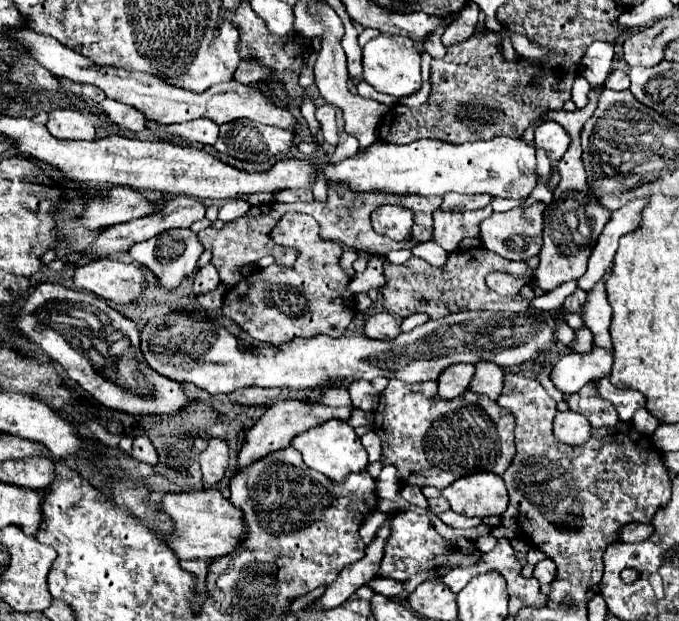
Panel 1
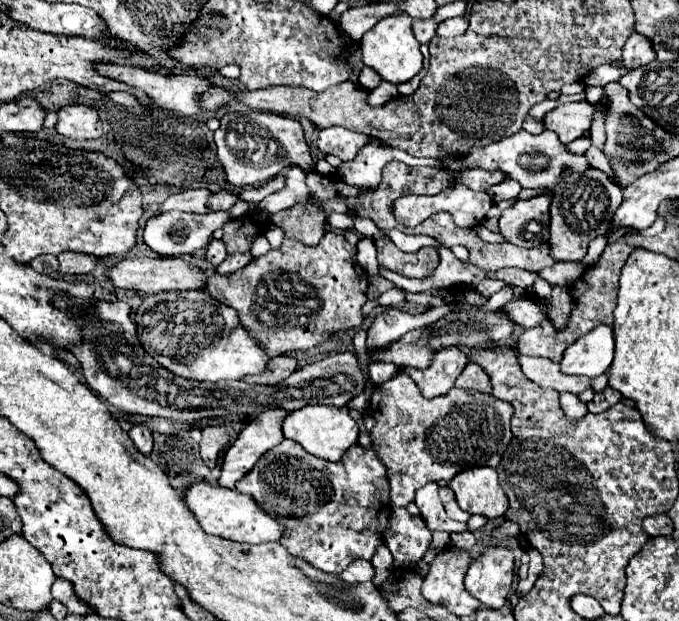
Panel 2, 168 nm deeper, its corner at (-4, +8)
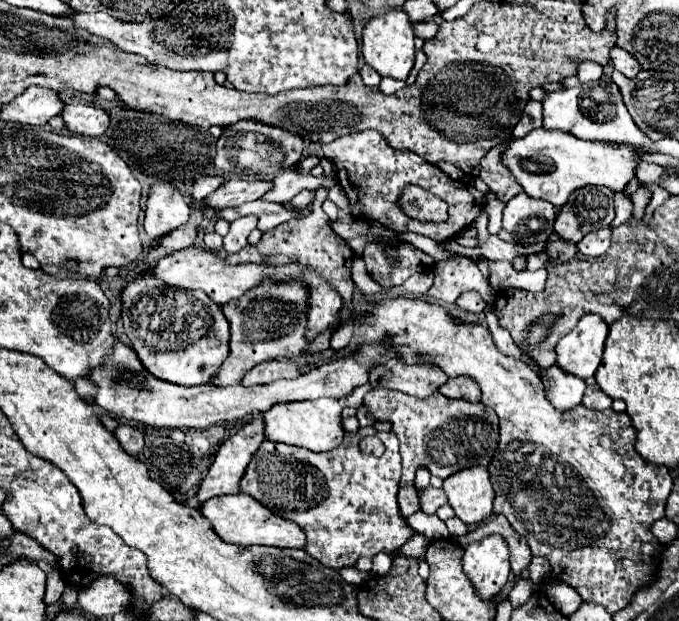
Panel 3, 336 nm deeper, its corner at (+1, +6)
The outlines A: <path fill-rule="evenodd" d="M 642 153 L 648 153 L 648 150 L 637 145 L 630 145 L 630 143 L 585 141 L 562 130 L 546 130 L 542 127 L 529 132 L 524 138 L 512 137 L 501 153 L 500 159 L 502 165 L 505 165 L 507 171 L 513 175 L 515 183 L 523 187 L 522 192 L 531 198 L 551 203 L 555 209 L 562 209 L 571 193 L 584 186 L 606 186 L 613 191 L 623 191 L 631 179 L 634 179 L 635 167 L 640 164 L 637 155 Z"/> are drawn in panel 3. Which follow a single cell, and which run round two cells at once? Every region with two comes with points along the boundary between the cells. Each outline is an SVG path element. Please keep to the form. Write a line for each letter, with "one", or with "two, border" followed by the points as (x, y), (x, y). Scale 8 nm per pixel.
A: one

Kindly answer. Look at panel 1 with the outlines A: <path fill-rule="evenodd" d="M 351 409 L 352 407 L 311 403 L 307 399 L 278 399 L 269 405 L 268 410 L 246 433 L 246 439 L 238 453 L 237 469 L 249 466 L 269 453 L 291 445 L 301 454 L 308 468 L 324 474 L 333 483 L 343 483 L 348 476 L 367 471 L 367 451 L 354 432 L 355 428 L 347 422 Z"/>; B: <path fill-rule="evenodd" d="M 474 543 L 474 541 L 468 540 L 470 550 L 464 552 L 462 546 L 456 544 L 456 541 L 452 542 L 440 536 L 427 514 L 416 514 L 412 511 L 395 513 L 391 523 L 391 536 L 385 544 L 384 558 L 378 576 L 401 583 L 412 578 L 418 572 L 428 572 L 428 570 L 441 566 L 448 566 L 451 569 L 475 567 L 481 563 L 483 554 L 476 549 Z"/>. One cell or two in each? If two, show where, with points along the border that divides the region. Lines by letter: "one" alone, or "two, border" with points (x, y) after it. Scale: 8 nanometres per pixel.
A: two, border (346, 421), (330, 419), (315, 427), (310, 427), (296, 435), (291, 440), (291, 444)
B: one

